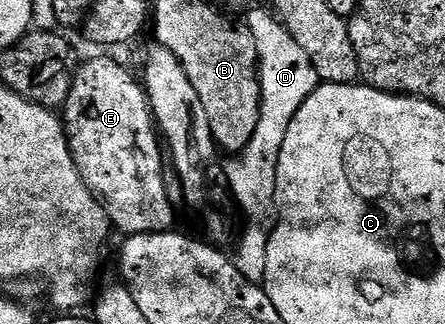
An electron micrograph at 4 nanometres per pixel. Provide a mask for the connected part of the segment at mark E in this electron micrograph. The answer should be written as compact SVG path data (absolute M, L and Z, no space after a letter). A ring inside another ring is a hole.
M100 53L97 59L79 64L70 93L62 108L64 131L68 135L68 148L84 178L84 184L97 196L108 213L109 224L125 236L142 233L171 231L177 208L168 196L169 180L164 179L166 155L162 150L162 139L148 105L148 92L116 59L107 59Z

